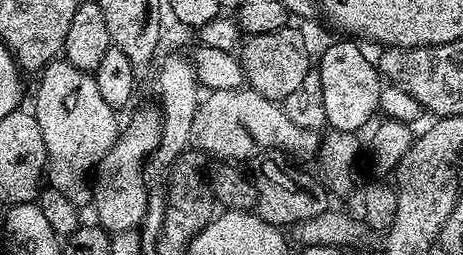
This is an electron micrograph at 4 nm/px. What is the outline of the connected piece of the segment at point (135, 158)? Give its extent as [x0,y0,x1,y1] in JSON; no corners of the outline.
[92,106,162,233]

